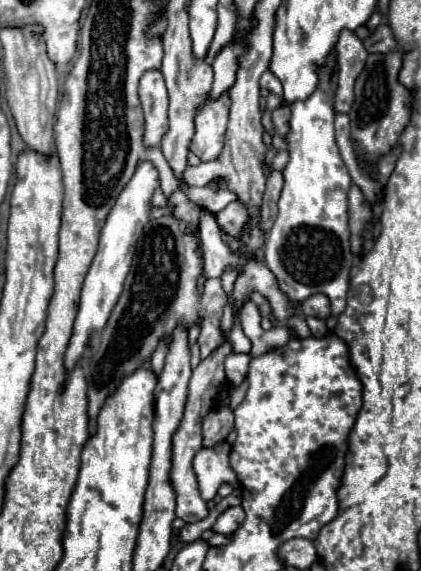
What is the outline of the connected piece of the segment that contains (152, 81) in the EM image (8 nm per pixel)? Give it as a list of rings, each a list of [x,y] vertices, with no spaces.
[[[146,71],[140,79],[140,103],[146,117],[144,145],[158,147],[168,127],[168,91],[160,71]]]

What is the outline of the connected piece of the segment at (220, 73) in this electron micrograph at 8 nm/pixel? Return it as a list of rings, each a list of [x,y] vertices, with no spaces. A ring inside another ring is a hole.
[[[230,43],[218,53],[218,57],[212,63],[212,67],[214,67],[214,87],[210,91],[212,99],[220,97],[226,89],[230,89],[234,85],[236,69],[238,69],[238,57],[244,51],[246,51],[246,47],[242,47],[240,43]]]

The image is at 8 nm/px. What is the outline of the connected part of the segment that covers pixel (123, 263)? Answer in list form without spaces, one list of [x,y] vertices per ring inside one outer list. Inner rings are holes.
[[[144,161],[138,165],[134,177],[128,181],[128,185],[122,189],[122,193],[118,195],[112,211],[106,217],[106,223],[100,231],[100,247],[98,253],[88,269],[88,275],[84,279],[82,285],[82,297],[80,297],[80,309],[78,309],[78,317],[74,323],[74,333],[66,351],[66,367],[72,369],[78,359],[84,357],[84,353],[88,351],[88,343],[92,341],[94,331],[102,329],[122,293],[124,287],[124,279],[128,275],[134,251],[136,251],[136,243],[144,231],[144,225],[150,219],[150,211],[152,211],[152,195],[154,191],[160,187],[160,179],[158,179],[158,169],[150,163]]]

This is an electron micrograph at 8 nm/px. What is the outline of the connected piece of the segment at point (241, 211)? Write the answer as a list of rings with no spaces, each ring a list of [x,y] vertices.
[[[232,201],[228,203],[222,211],[218,211],[216,215],[216,223],[218,227],[222,227],[226,231],[226,235],[230,237],[238,237],[240,231],[246,227],[246,223],[250,221],[250,213],[246,209],[246,205],[242,201]]]

